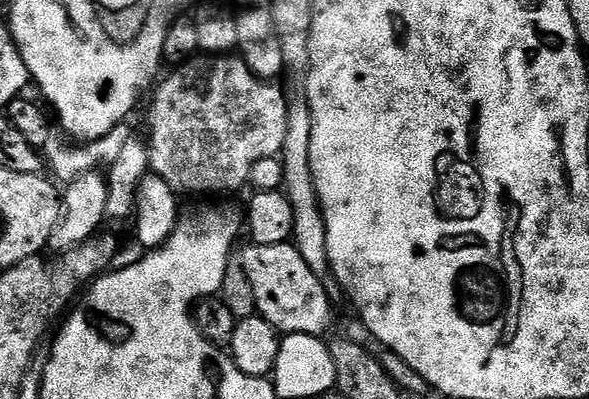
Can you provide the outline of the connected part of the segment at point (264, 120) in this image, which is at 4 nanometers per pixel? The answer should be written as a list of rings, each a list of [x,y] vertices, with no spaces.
[[[195,56],[189,62],[182,63],[181,66],[171,69],[170,75],[153,87],[152,95],[154,99],[150,102],[150,111],[146,114],[146,126],[150,129],[148,145],[150,147],[150,170],[158,175],[160,180],[164,180],[179,195],[185,194],[230,194],[233,190],[244,187],[250,181],[250,173],[253,166],[260,160],[277,158],[284,148],[284,136],[288,136],[288,104],[286,103],[287,91],[282,90],[278,84],[267,84],[251,74],[245,62],[238,56]]]

